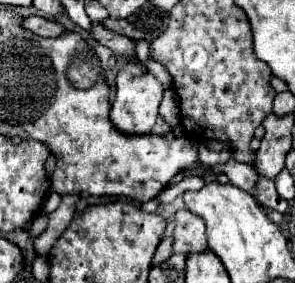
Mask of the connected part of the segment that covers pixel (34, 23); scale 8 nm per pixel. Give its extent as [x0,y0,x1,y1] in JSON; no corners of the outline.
[24,17,66,37]

